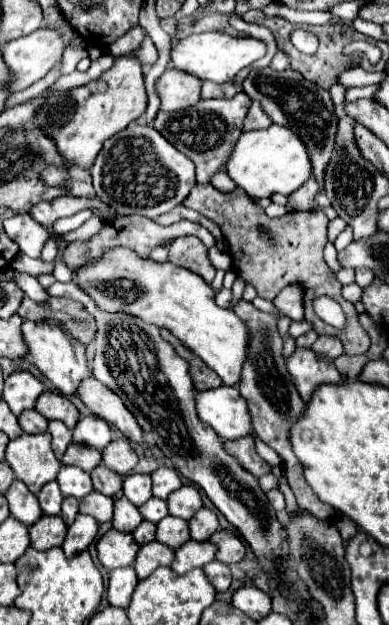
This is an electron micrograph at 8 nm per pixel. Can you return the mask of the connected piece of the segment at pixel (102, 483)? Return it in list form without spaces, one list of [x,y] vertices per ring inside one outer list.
[[[98,465],[96,469],[92,469],[90,477],[92,477],[94,489],[108,497],[118,495],[118,491],[122,489],[122,477],[118,473],[114,473],[112,469],[106,469],[104,465]]]

